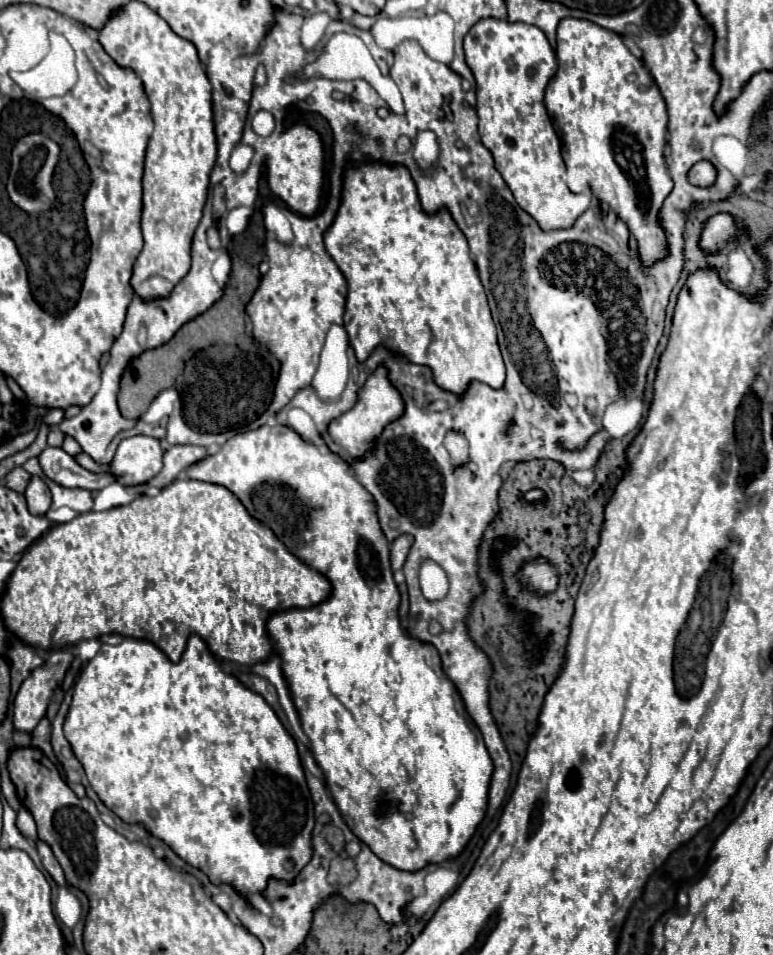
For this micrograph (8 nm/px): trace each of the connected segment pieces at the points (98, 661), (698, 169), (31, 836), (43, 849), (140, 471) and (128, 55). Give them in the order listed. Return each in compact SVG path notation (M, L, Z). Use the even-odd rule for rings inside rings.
M122 638L120 644L102 644L100 652L84 666L72 694L72 704L64 720L64 734L66 740L72 742L72 750L80 764L84 766L86 776L90 778L90 786L98 794L98 798L124 822L130 824L142 824L150 834L170 844L170 848L188 864L200 868L204 874L210 876L214 884L226 882L238 890L246 892L262 892L266 888L266 880L270 876L278 876L282 880L294 880L298 872L308 864L312 858L310 848L310 834L314 828L314 804L306 786L304 770L300 766L298 750L292 740L292 736L284 730L282 722L274 714L274 710L266 704L266 700L246 688L242 682L238 682L234 676L222 672L218 660L208 650L206 642L202 640L190 640L188 652L182 654L180 662L172 662L160 648L156 648L150 642L134 640L134 638ZM258 770L270 770L274 772L276 780L256 780Z
M698 162L694 164L694 168L690 170L690 182L694 186L710 186L716 180L716 170L710 162Z
M20 808L16 814L18 814L18 816L16 816L16 826L18 826L20 834L26 836L28 840L36 842L36 840L38 840L38 838L36 838L36 824L34 824L34 818L30 816L30 812L28 812L26 808Z
M38 840L36 848L38 848L38 854L40 854L42 866L44 866L44 868L46 868L46 872L52 876L52 880L54 880L58 886L66 886L66 880L64 880L64 872L62 872L62 868L60 868L58 860L54 858L54 854L52 854L50 846Z
M134 436L122 440L112 462L104 468L116 476L122 486L146 484L162 470L162 446L152 436Z
M130 2L126 8L116 10L108 24L98 32L98 40L106 54L120 66L134 70L146 90L150 112L154 120L154 132L148 140L142 178L142 236L144 248L134 262L130 286L138 298L152 302L156 298L168 298L174 286L190 270L190 244L194 230L202 218L202 208L208 194L210 172L216 162L216 136L212 122L212 86L198 60L198 52L192 42L180 38L170 30L166 20L152 12L142 2Z

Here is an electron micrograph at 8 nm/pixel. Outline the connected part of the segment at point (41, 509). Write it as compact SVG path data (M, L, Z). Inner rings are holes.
M34 476L24 492L26 502L28 502L28 510L34 516L42 516L50 510L50 490L48 486L42 482L42 478Z

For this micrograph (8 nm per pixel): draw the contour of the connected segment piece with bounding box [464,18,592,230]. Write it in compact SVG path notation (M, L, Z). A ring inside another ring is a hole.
M484 18L470 28L464 38L466 62L476 78L476 96L478 96L478 118L480 118L480 136L484 146L492 152L496 160L496 170L502 174L506 184L510 186L516 202L538 220L542 230L554 228L570 228L574 220L590 208L592 192L586 186L582 192L570 192L566 184L566 166L562 160L562 144L552 126L552 120L544 106L544 90L554 76L558 64L552 46L548 44L544 32L536 26L524 22L508 22L498 18Z

